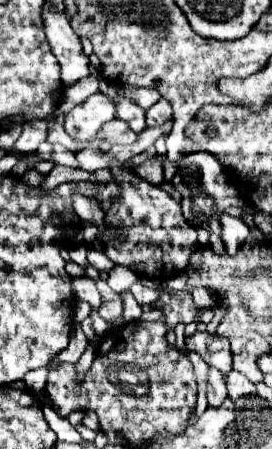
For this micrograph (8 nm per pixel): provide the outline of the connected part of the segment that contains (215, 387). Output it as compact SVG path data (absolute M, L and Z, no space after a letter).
M209 368L209 382L207 382L207 404L209 406L221 406L223 400L227 398L227 388L225 388L225 376Z

